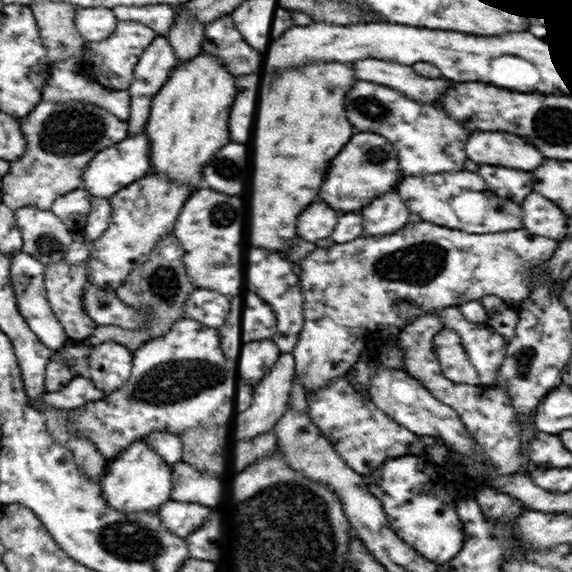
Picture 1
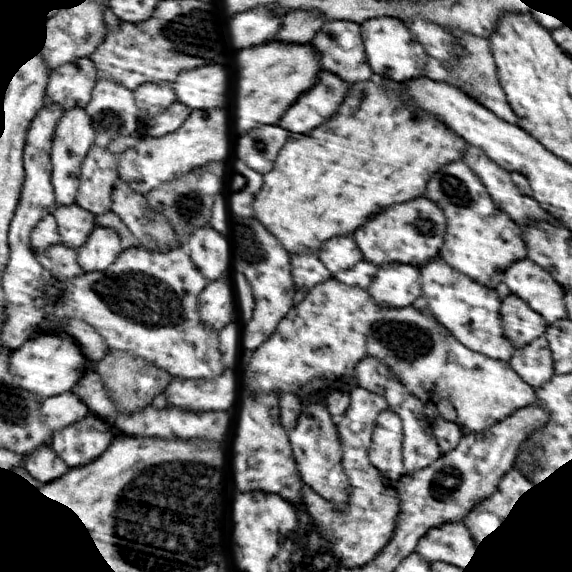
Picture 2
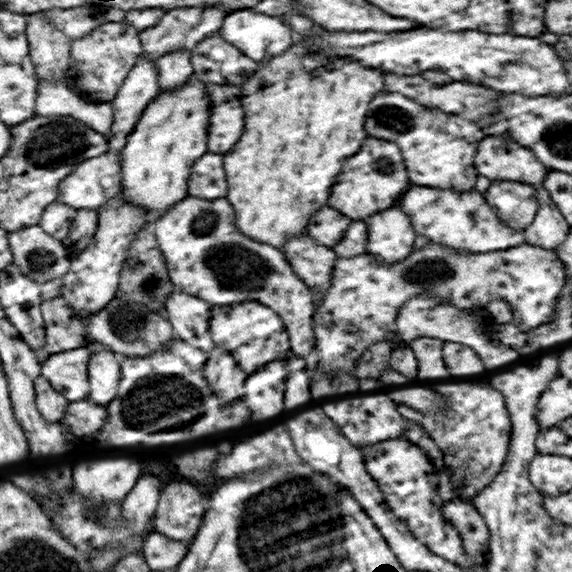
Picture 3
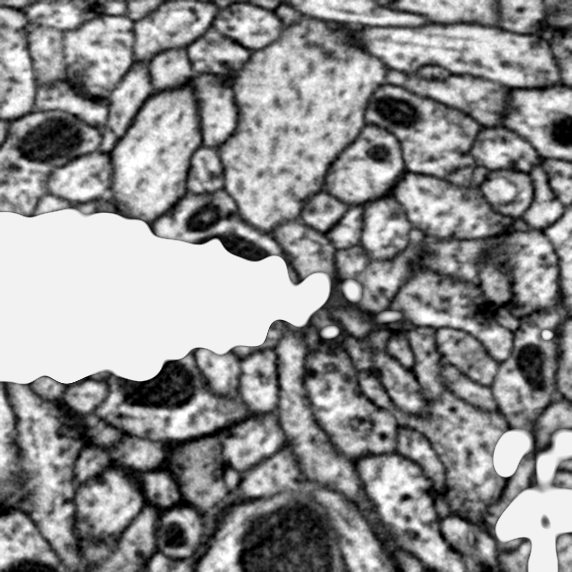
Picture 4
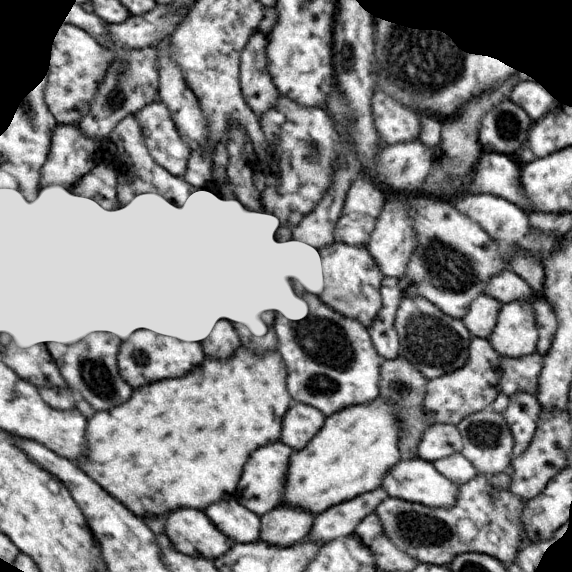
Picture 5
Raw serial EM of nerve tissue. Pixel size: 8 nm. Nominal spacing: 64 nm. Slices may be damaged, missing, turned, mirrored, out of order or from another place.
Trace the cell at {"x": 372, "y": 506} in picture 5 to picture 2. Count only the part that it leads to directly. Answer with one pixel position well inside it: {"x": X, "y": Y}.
{"x": 256, "y": 27}

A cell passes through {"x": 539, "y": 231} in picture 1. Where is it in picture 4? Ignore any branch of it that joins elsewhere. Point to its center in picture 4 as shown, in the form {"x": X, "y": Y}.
{"x": 546, "y": 211}

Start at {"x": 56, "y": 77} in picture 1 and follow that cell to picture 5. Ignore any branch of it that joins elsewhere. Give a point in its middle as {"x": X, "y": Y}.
{"x": 388, "y": 556}

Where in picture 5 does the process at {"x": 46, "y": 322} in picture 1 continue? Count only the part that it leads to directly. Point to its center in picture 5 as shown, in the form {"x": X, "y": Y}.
{"x": 520, "y": 416}

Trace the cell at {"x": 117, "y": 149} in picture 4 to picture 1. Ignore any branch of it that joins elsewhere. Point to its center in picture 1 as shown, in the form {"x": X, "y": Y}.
{"x": 189, "y": 120}

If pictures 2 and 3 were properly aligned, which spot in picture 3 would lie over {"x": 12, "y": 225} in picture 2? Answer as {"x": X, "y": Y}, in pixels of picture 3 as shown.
{"x": 16, "y": 408}

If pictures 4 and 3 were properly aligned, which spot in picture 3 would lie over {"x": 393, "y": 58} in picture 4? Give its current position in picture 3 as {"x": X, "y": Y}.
{"x": 394, "y": 64}

